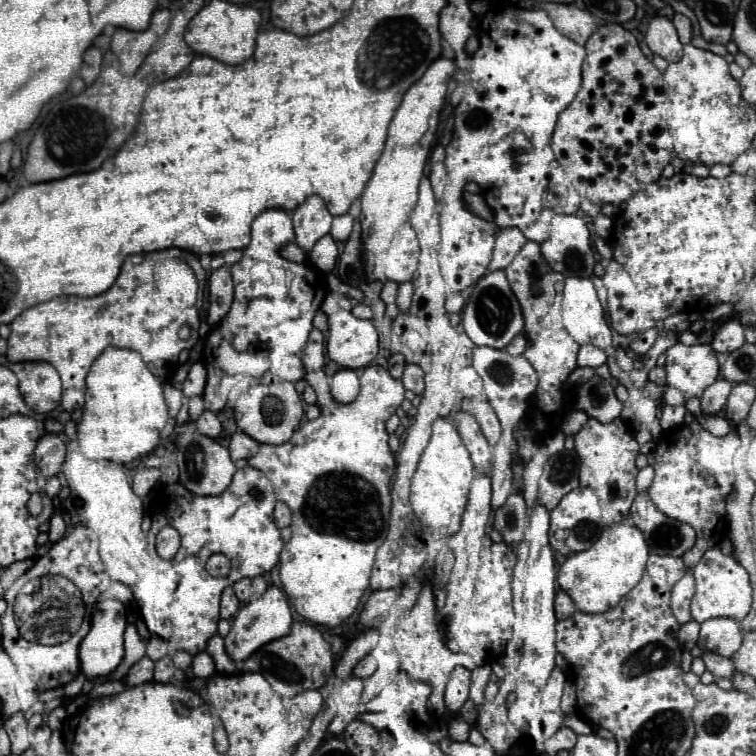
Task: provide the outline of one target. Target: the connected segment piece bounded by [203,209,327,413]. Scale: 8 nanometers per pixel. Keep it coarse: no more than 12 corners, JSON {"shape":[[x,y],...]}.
{"shape":[[283,209],[253,221],[235,301],[205,343],[205,409],[261,377],[265,331],[307,345],[327,293],[279,249]]}

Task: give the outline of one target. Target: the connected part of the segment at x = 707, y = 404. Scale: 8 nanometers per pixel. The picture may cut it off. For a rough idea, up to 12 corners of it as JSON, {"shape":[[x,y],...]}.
{"shape":[[719,377],[701,397],[707,415],[719,413],[733,383]]}

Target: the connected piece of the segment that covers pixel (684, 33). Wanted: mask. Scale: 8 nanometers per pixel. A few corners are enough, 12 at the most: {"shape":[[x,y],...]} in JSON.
{"shape":[[675,15],[673,23],[681,41],[693,37],[693,23],[685,15]]}

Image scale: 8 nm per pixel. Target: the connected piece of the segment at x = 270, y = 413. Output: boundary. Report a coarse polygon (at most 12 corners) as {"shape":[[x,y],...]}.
{"shape":[[289,381],[253,385],[235,403],[237,425],[281,445],[299,429],[303,401]]}

